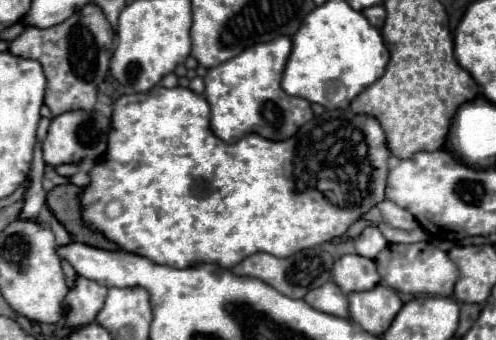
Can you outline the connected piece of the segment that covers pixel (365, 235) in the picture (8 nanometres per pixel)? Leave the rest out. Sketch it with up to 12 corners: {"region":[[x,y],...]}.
{"region":[[376,226],[354,240],[356,254],[374,258],[386,246]]}

